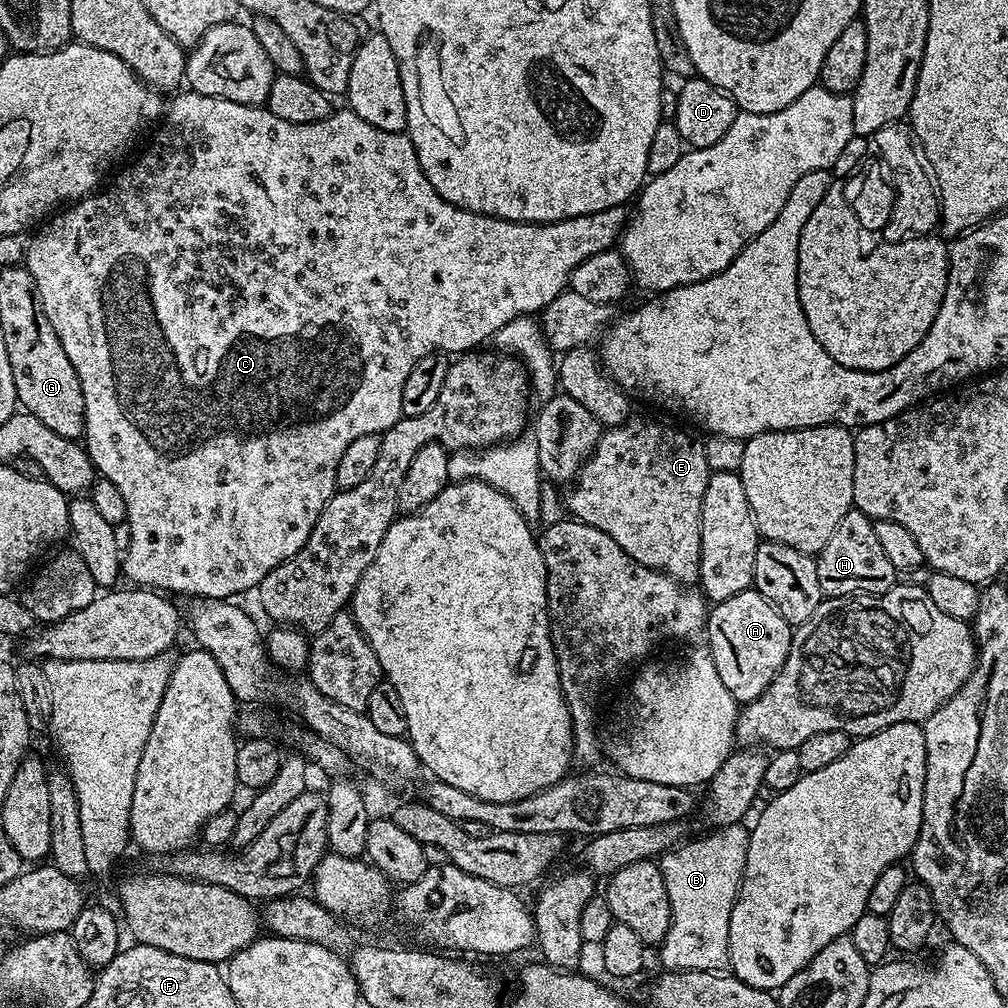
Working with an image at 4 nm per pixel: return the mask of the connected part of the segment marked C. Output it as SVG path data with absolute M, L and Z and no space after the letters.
M184 90L184 91L181 91L181 92L180 92L180 93L179 93L179 94L176 94L176 95L180 95L180 94L181 94L181 96L176 96L176 97L174 97L174 98L173 98L173 100L172 100L172 105L170 105L170 106L169 106L169 108L168 108L168 121L166 121L166 122L165 122L165 124L164 124L164 129L162 129L162 130L161 130L161 132L160 132L160 133L158 133L158 134L157 134L157 136L156 136L156 141L154 141L154 142L153 142L153 144L152 144L152 145L150 145L150 146L149 146L149 148L148 148L148 149L146 149L146 150L145 150L145 152L144 152L144 153L142 153L142 154L141 154L141 156L140 156L140 161L138 161L138 162L137 162L137 164L136 164L136 165L134 165L134 166L133 166L133 168L128 168L128 169L126 169L126 170L125 170L125 172L124 172L124 173L122 173L122 174L121 174L121 176L120 176L120 177L118 177L118 178L117 178L117 180L116 180L116 188L112 188L112 189L110 189L110 190L109 190L109 192L104 192L104 191L101 191L101 192L100 192L100 193L99 193L99 194L93 194L93 195L90 195L90 196L88 196L88 197L85 197L85 198L84 198L84 199L82 199L82 200L80 200L80 201L77 201L77 202L76 202L76 203L73 203L73 204L72 204L72 205L71 205L71 206L68 206L68 207L65 207L65 208L64 208L64 209L63 209L63 210L60 210L60 211L57 211L57 212L56 212L56 213L55 213L55 215L53 215L53 216L52 216L52 217L51 217L51 219L49 219L49 220L48 220L48 221L47 221L47 223L45 223L45 224L44 224L44 225L43 225L43 227L41 227L41 228L40 228L40 229L39 229L39 231L37 231L37 232L36 232L36 233L35 233L35 235L36 235L36 234L37 234L37 236L36 236L36 237L34 237L34 238L33 238L33 240L32 240L32 241L30 241L30 242L29 242L29 244L28 244L28 261L26 261L26 267L27 267L27 270L28 270L28 272L29 272L29 274L31 274L31 275L32 275L32 277L33 277L33 278L34 278L34 282L35 282L35 283L36 283L36 294L37 294L37 297L38 297L38 299L39 299L39 301L40 301L40 306L41 306L41 308L43 308L43 309L44 309L44 314L45 314L45 318L46 318L46 320L47 320L47 324L48 324L48 325L49 325L49 326L50 326L50 327L52 327L52 328L53 328L53 330L54 330L54 334L58 334L58 338L59 338L59 339L60 339L60 341L61 341L61 342L62 342L62 350L66 350L66 358L70 358L70 366L74 366L74 370L75 370L75 371L76 371L76 373L77 373L77 374L78 374L78 382L79 382L79 383L80 383L80 385L81 385L81 386L82 386L82 398L83 398L83 399L84 399L84 434L83 434L83 437L82 437L82 440L83 440L83 443L84 443L84 444L85 444L85 445L86 445L86 451L87 451L87 453L88 453L88 456L89 456L89 457L90 457L90 458L91 458L91 460L92 460L92 466L93 466L93 468L95 468L95 469L96 469L96 471L97 471L97 473L99 473L99 475L100 475L100 476L101 476L101 477L103 477L103 479L105 479L105 480L109 480L109 481L110 481L110 482L114 482L114 486L118 486L118 494L122 494L122 498L123 498L123 499L124 499L124 501L125 501L125 502L126 502L126 521L127 521L127 522L128 522L128 524L129 524L129 526L130 526L130 544L129 544L129 548L128 548L128 550L127 550L127 551L125 551L125 552L124 552L124 553L123 553L123 556L122 556L122 572L123 572L123 575L124 575L124 576L126 576L126 575L128 575L128 576L129 576L129 578L130 578L130 579L132 579L132 580L133 580L133 582L134 582L134 583L136 583L136 584L133 584L133 585L136 585L136 586L143 586L143 587L144 587L144 588L145 588L145 589L148 589L148 590L163 590L163 591L164 591L164 592L165 592L165 593L168 593L168 594L173 594L173 593L172 593L172 592L181 592L181 594L182 594L182 595L184 595L184 596L206 596L206 597L204 597L204 598L207 598L207 599L208 599L208 600L209 600L209 601L227 601L227 600L228 600L228 599L229 599L229 598L232 598L232 597L234 597L234 596L232 596L232 595L234 595L234 594L235 594L235 592L244 592L244 591L246 591L246 590L247 590L247 588L252 588L252 589L255 589L255 588L256 588L256 587L257 587L257 586L259 586L259 585L260 585L260 583L261 583L261 582L262 582L262 578L266 578L266 574L270 574L270 570L271 570L271 569L272 569L272 568L276 568L276 567L277 567L277 566L278 566L278 565L280 565L280 564L281 564L281 562L282 562L282 561L284 561L284 560L288 560L288 559L289 559L289 558L291 558L291 557L292 557L292 556L293 556L293 555L294 555L294 554L298 554L298 550L302 550L302 546L303 546L303 545L304 545L304 543L305 543L305 542L306 542L306 538L310 538L310 534L311 534L311 533L312 533L312 531L313 531L313 530L314 530L314 526L315 526L315 525L316 525L316 523L317 523L317 522L318 522L318 518L319 518L319 517L320 517L320 512L321 512L321 511L322 511L322 509L324 509L324 508L325 508L325 507L326 507L326 506L327 506L327 505L328 505L328 499L329 499L329 498L331 498L331 497L332 497L332 496L334 496L334 495L336 495L336 493L337 493L337 491L338 491L338 487L337 487L337 484L336 484L336 478L335 478L335 472L336 472L336 471L337 471L337 470L338 470L338 464L339 464L339 459L340 459L340 458L342 458L342 454L344 454L344 453L345 453L345 451L346 451L346 448L347 448L347 447L348 447L348 446L350 446L350 444L351 444L351 443L352 443L352 442L354 442L354 440L355 440L355 439L356 439L356 438L362 438L362 437L363 437L363 436L364 436L364 435L372 435L372 436L375 436L375 435L377 435L377 434L383 434L383 433L385 433L385 432L389 432L389 430L391 430L391 428L392 428L392 427L394 427L394 426L395 426L395 425L396 425L396 423L398 423L398 421L400 421L400 419L401 419L401 418L402 418L402 417L403 417L403 416L404 416L404 412L403 412L403 408L402 408L402 392L403 392L403 386L405 386L405 384L406 384L406 380L407 380L407 379L408 379L408 377L409 377L409 376L410 376L410 372L411 372L411 370L412 370L412 367L413 367L413 366L415 366L415 364L416 364L416 363L418 363L418 361L419 361L419 360L420 360L420 359L421 359L421 358L423 358L423 356L424 356L424 355L430 355L430 354L432 354L432 353L439 353L439 352L441 352L441 353L445 353L445 354L464 354L464 353L467 353L467 352L468 352L468 351L469 351L469 350L476 350L476 347L478 347L478 346L479 346L479 344L480 344L480 343L482 343L482 342L483 342L483 340L489 340L489 341L491 341L491 340L492 340L492 339L493 339L493 337L495 337L495 335L496 335L496 333L497 333L497 332L499 332L499 331L500 331L500 328L501 328L501 327L502 327L502 326L506 326L506 325L507 325L507 324L509 324L509 323L510 323L510 322L511 322L511 321L512 321L512 320L515 320L515 319L516 319L516 317L518 317L518 316L522 316L522 315L525 315L525 314L536 314L536 313L539 313L539 312L540 312L540 311L541 311L541 310L542 310L542 309L543 309L543 308L544 308L544 307L546 307L546 305L548 305L548 304L549 304L549 303L550 303L550 302L554 302L554 298L558 298L558 297L559 297L559 296L560 296L560 294L561 294L561 292L563 292L563 291L565 291L565 289L567 289L567 288L568 288L568 287L569 287L569 284L570 284L570 275L571 275L571 273L572 273L572 270L573 270L573 269L575 269L575 268L576 268L576 267L577 267L577 265L579 265L579 264L580 264L580 263L581 263L581 261L583 261L583 260L584 260L584 259L585 259L585 258L586 258L586 257L590 257L590 256L593 256L593 255L594 255L594 254L598 254L598 253L599 253L599 252L606 252L606 251L609 251L609 249L611 249L611 248L612 248L612 247L613 247L613 244L614 244L614 243L615 243L615 242L616 242L616 241L617 241L617 238L618 238L618 237L619 237L619 233L620 233L620 231L621 231L621 228L622 228L622 219L623 219L623 218L624 218L624 217L625 217L625 214L626 214L626 212L624 212L624 211L625 211L625 209L624 209L624 208L623 208L623 207L618 207L618 208L611 208L611 209L610 209L610 210L598 210L598 211L597 211L597 212L595 212L595 213L594 213L594 214L586 214L586 215L585 215L585 216L575 216L575 217L574 217L574 218L566 218L566 219L565 219L565 220L554 220L554 221L552 221L552 223L551 223L551 224L525 224L525 223L523 223L523 222L517 222L517 221L514 221L514 220L501 220L501 219L500 219L500 217L499 217L499 216L483 216L483 215L482 215L482 214L478 214L478 213L477 213L477 212L471 212L471 211L470 211L470 210L466 210L466 209L465 209L465 208L459 208L459 207L458 207L458 206L454 206L454 205L453 205L453 204L451 204L451 203L450 203L450 202L446 202L446 198L442 198L442 197L441 197L441 196L440 196L440 195L439 195L439 194L438 194L438 190L434 190L434 186L430 186L430 182L429 182L429 181L428 181L428 179L427 179L427 178L426 178L426 174L422 174L422 170L421 170L421 169L420 169L420 163L419 163L419 162L418 162L418 154L417 154L417 153L416 153L416 151L415 151L415 150L414 150L414 146L413 146L413 145L412 145L412 139L410 139L410 137L409 137L409 136L408 136L408 135L407 135L407 134L405 134L405 133L404 133L404 132L387 132L387 131L386 131L386 130L378 130L378 126L370 126L370 122L366 122L366 121L365 121L365 120L363 120L363 119L362 119L362 118L358 118L358 114L354 114L354 113L353 113L353 112L352 112L352 111L350 111L350 110L343 110L343 111L344 111L344 112L340 112L340 110L336 110L336 111L333 111L333 113L332 113L332 115L331 115L331 116L327 116L327 117L326 117L326 118L325 118L325 119L324 119L324 120L319 120L319 121L318 121L318 122L310 122L310 123L309 123L309 124L295 124L295 123L294 123L294 122L282 122L282 118L274 118L274 114L270 114L270 113L269 113L269 112L268 112L268 110L267 110L267 107L264 107L264 106L257 106L257 105L254 105L254 104L239 104L239 103L238 103L238 102L230 102L230 101L229 101L229 100L221 100L221 99L219 99L219 98L217 98L217 97L215 97L215 96L203 96L203 95L202 95L202 94L198 94L198 93L197 93L197 92L193 92L193 91L191 91L191 90Z

